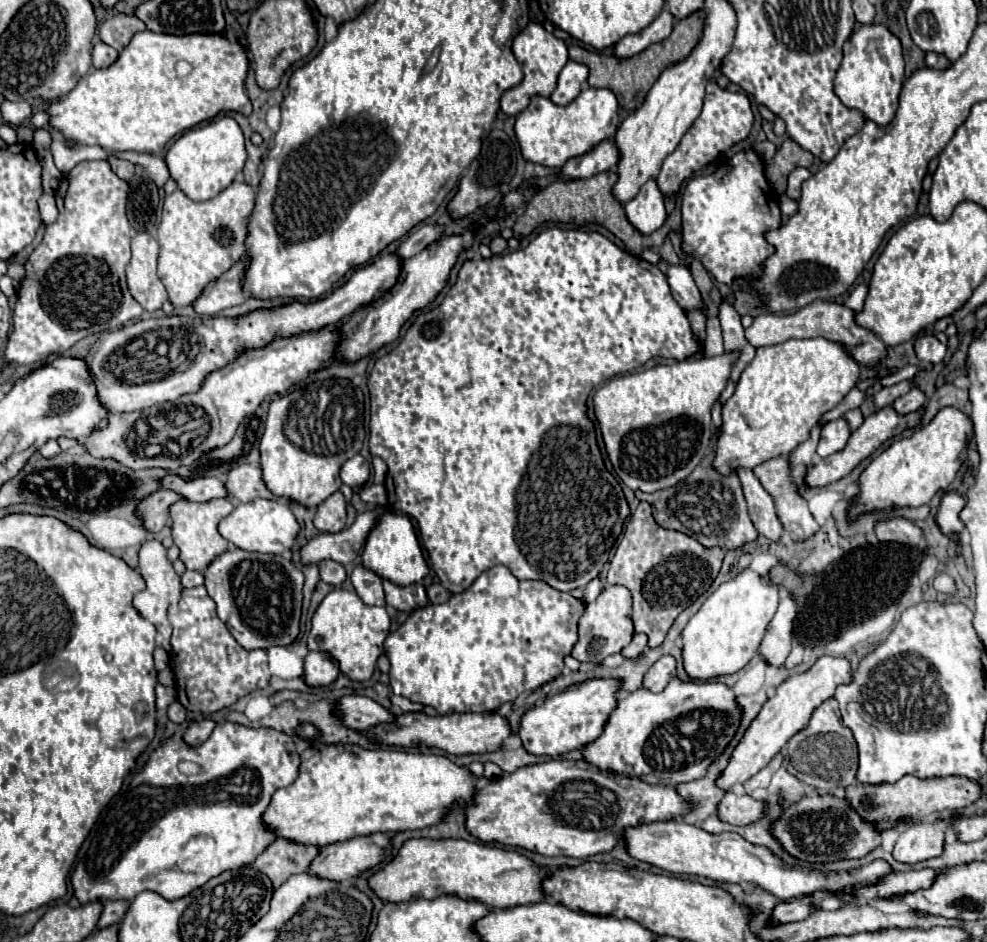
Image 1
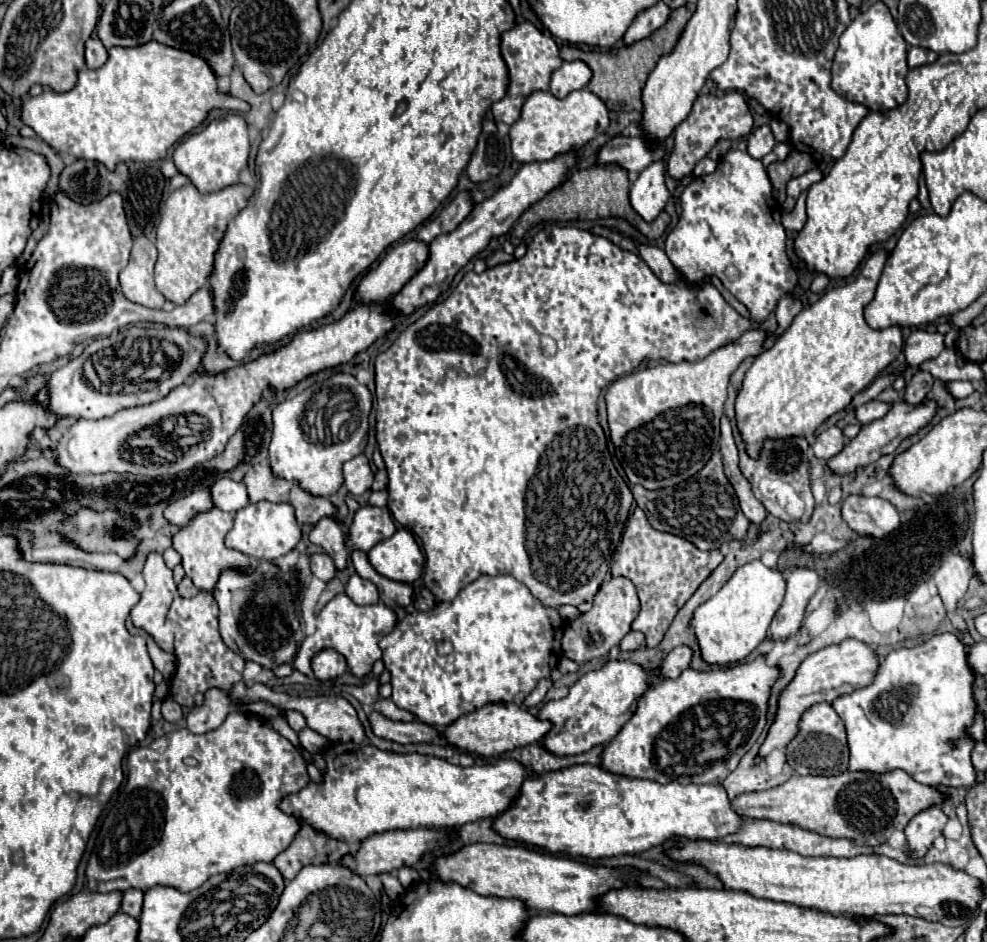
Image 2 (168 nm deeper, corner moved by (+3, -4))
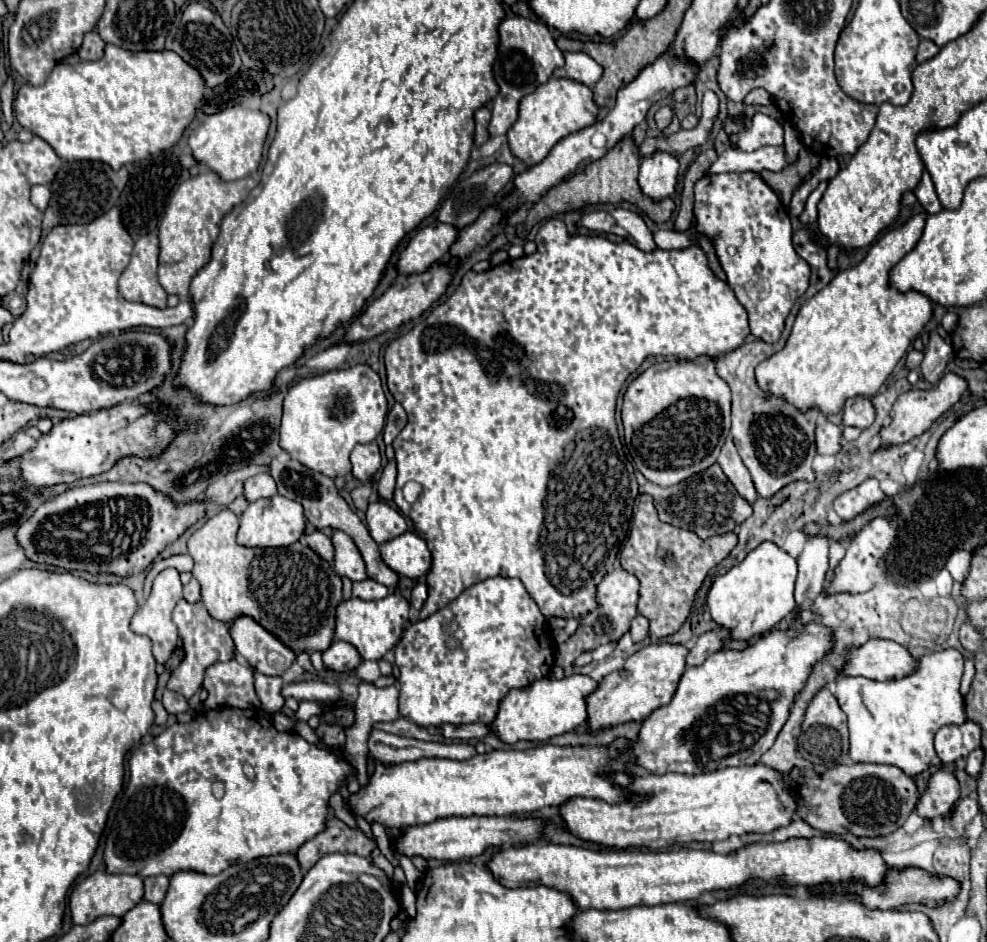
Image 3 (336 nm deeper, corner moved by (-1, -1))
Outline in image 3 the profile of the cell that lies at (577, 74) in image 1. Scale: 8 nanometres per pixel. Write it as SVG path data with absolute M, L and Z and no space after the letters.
M566 52L566 64L554 70L558 78L572 78L586 86L594 86L602 76L602 66L586 52Z

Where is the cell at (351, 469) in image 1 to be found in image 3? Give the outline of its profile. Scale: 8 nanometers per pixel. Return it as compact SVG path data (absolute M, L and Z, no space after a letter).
M376 442L370 444L358 444L350 456L352 460L352 474L358 480L370 480L376 470L380 468L380 450Z

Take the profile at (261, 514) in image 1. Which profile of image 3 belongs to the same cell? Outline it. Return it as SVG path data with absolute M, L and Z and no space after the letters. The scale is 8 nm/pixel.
M276 494L272 498L256 500L244 510L238 530L238 544L258 548L280 548L294 544L304 534L304 530L306 530L306 518L302 514L302 504Z

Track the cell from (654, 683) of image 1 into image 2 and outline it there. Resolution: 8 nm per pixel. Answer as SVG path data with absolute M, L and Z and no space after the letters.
M684 645L676 647L664 657L662 665L658 667L658 675L662 679L676 679L684 669L688 669L690 659L692 659L692 651L688 647Z

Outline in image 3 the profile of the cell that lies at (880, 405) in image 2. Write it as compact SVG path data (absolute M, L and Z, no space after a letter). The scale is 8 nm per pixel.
M856 396L846 400L842 410L842 426L854 426L854 428L868 428L874 422L874 406L868 398Z

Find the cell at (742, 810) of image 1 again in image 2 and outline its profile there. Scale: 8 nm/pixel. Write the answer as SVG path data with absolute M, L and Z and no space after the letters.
M846 771L834 777L800 777L792 775L784 785L760 791L744 793L732 799L732 811L746 819L770 819L778 823L794 823L824 837L854 839L858 845L882 845L892 831L902 831L914 815L940 805L948 795L936 787L916 783L904 771L892 771L888 775L872 775L862 771Z

